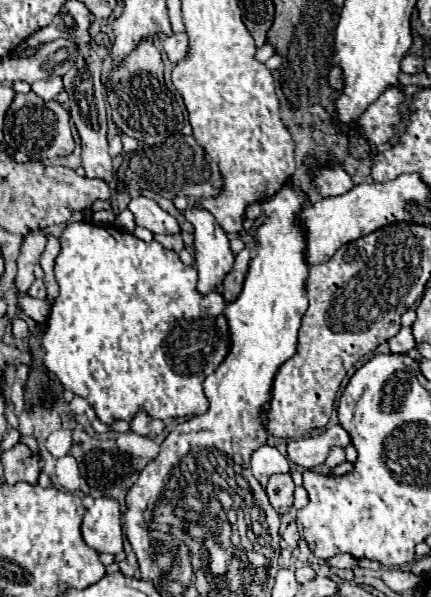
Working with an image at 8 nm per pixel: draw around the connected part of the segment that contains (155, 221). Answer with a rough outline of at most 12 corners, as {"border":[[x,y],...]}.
{"border":[[138,196],[128,204],[136,224],[152,234],[178,234],[174,216],[154,200]]}

